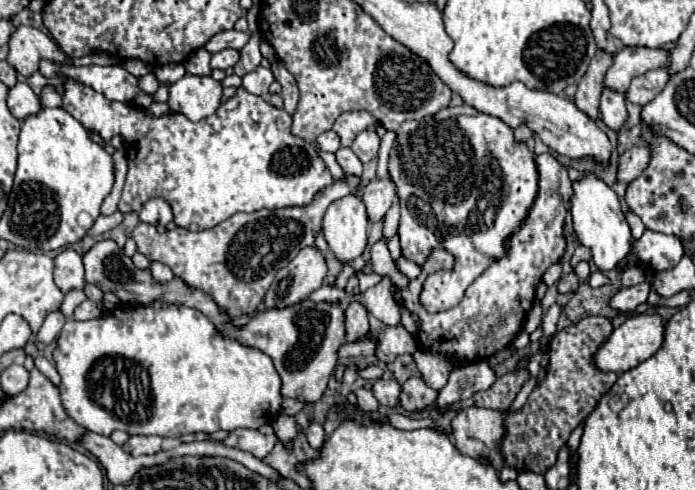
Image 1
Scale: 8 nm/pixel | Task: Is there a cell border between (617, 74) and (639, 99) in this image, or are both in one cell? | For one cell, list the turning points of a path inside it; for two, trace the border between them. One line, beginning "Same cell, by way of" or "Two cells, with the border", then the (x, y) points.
Two cells, with the border (625, 94), (628, 92), (632, 79), (644, 75), (644, 73), (652, 69), (666, 65)

